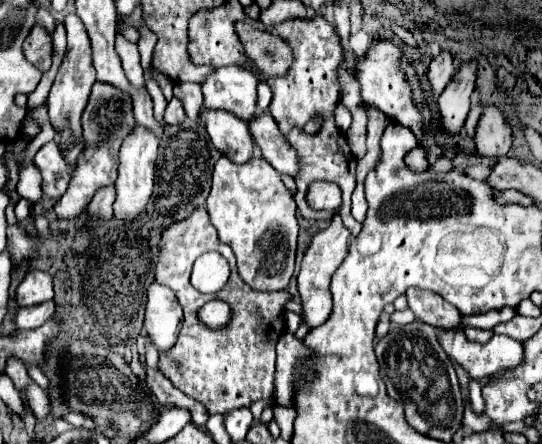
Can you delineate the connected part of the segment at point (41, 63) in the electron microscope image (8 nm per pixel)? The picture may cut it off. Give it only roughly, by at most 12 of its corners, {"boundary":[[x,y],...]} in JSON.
{"boundary":[[34,26],[24,40],[24,54],[38,70],[52,64],[52,36]]}

